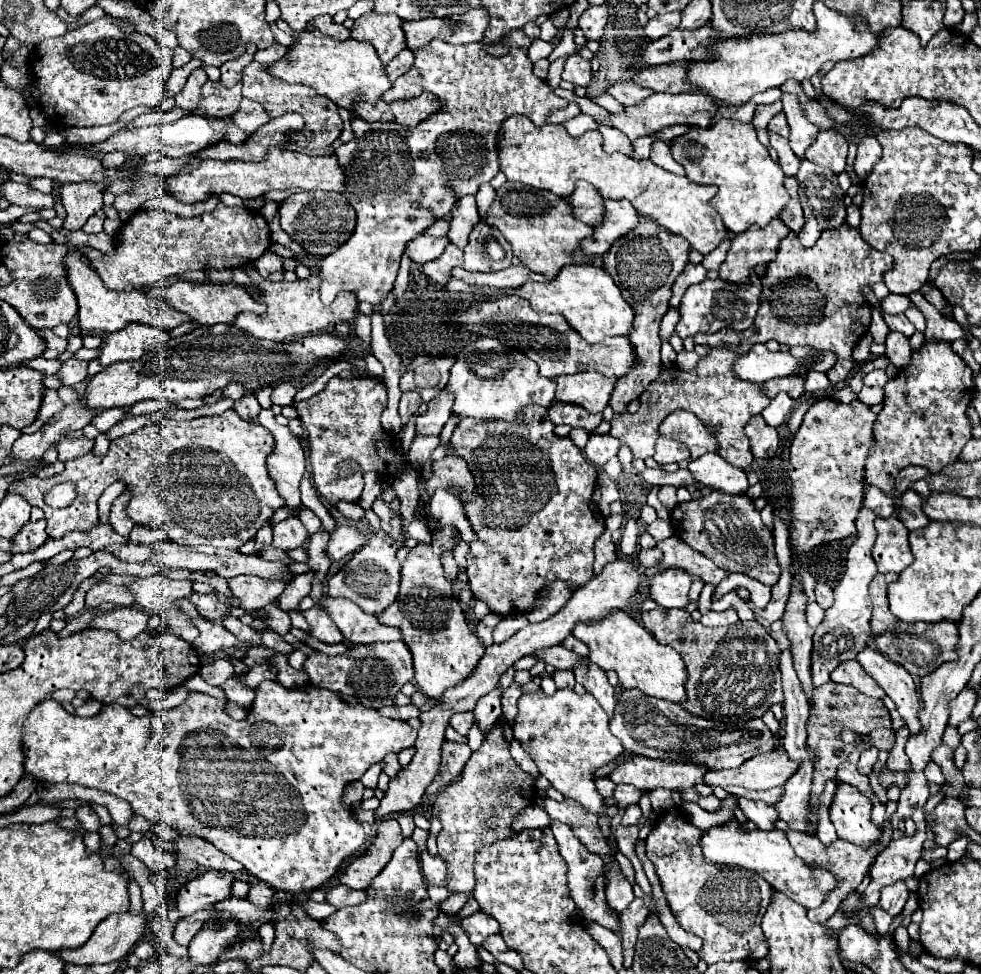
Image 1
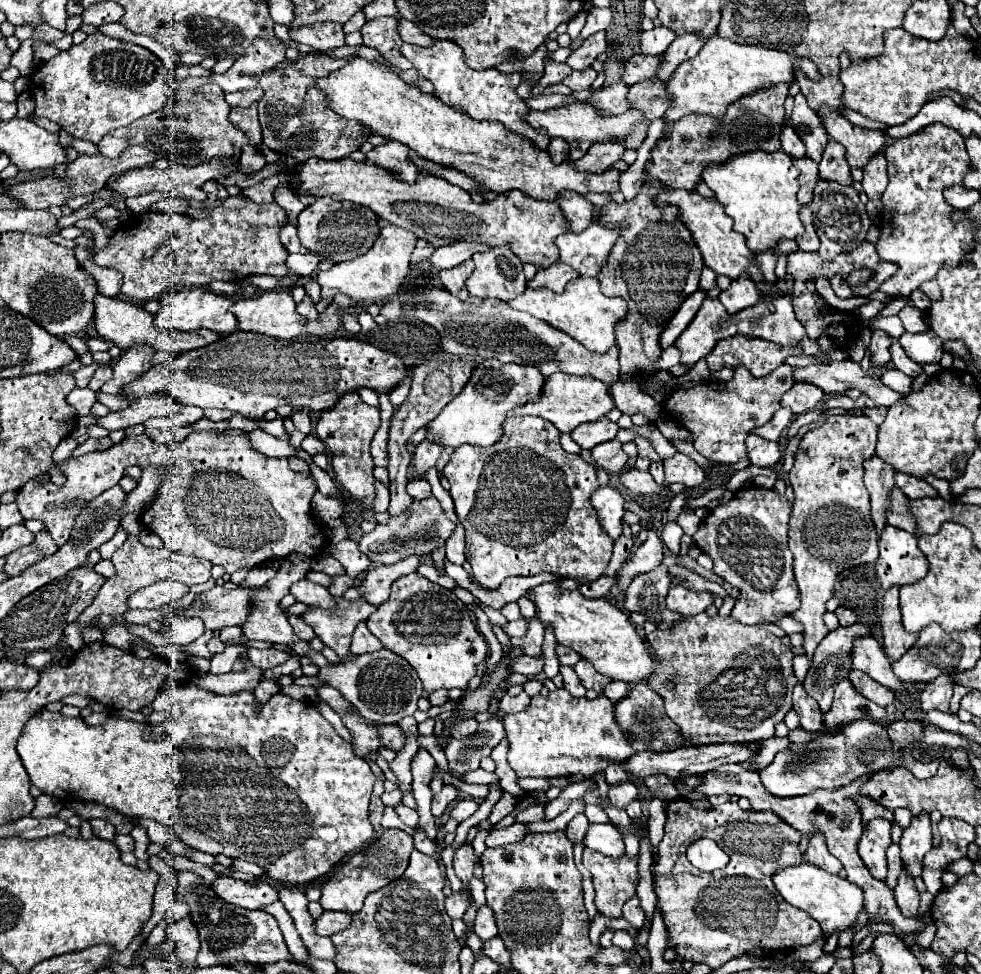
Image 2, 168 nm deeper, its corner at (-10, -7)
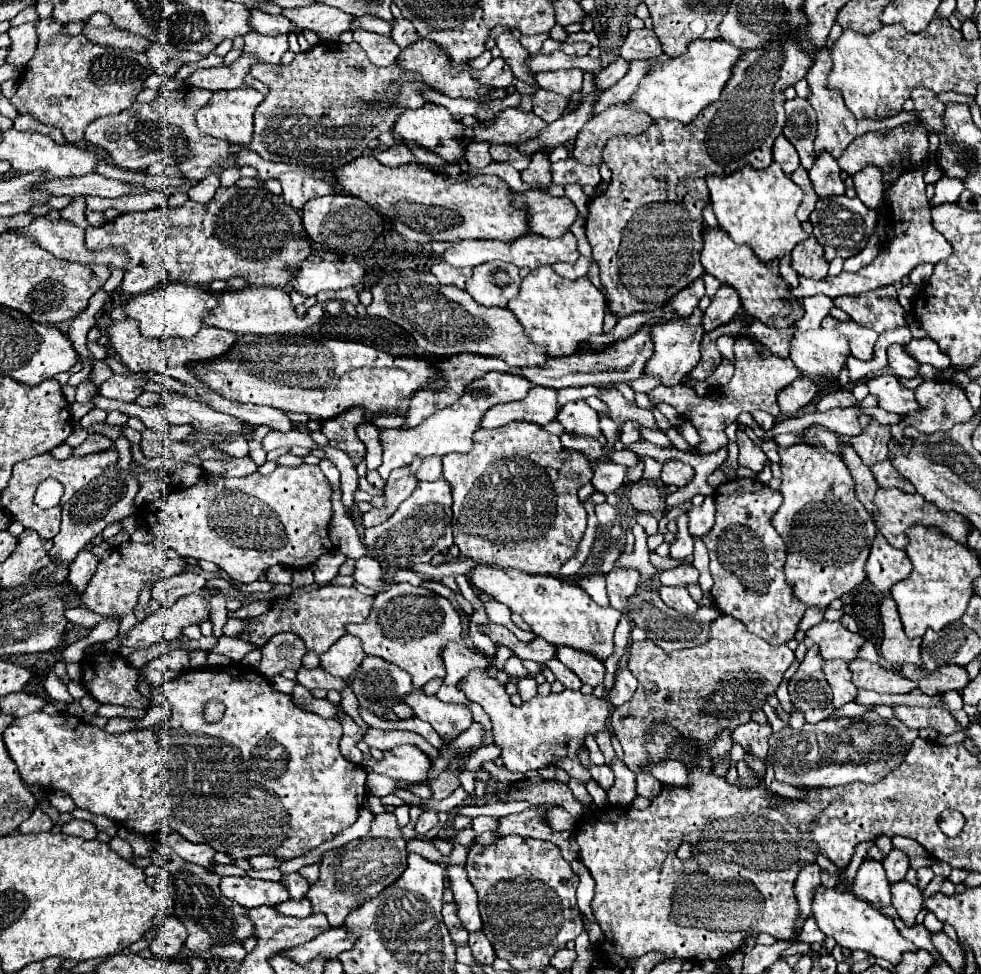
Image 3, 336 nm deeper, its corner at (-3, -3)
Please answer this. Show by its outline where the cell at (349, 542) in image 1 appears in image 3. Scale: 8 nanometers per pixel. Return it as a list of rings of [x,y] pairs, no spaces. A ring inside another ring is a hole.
[[[443,478],[435,482],[421,482],[415,492],[399,504],[389,520],[365,530],[363,544],[367,552],[381,562],[385,576],[389,576],[393,568],[403,568],[407,562],[429,562],[437,552],[443,552],[453,544],[451,504],[449,482]]]

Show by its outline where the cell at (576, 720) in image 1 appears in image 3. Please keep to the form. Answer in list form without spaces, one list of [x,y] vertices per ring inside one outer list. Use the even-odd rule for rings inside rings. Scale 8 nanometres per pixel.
[[[485,670],[471,672],[465,676],[465,682],[459,686],[465,696],[473,702],[479,702],[493,722],[495,746],[501,748],[501,760],[509,772],[525,774],[531,770],[541,770],[555,764],[559,758],[579,760],[579,752],[585,748],[587,734],[595,736],[607,728],[609,722],[609,704],[605,698],[593,694],[585,696],[581,692],[563,690],[559,694],[535,696],[521,706],[513,706],[505,688],[489,678]]]

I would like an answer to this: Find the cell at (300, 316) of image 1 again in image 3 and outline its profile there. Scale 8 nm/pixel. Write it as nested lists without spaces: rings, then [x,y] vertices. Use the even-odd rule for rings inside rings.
[[[247,286],[247,290],[231,290],[219,296],[219,304],[213,310],[213,318],[205,324],[217,326],[229,332],[235,332],[237,336],[243,334],[291,334],[291,332],[303,332],[309,326],[315,326],[323,320],[323,306],[315,304],[307,310],[303,318],[295,314],[295,308],[291,306],[289,294],[279,288],[261,288],[261,286]]]

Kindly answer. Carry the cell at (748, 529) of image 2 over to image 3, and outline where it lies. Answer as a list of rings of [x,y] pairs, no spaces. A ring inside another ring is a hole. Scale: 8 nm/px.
[[[735,478],[725,484],[721,484],[715,490],[715,526],[709,534],[705,534],[701,540],[705,542],[711,558],[711,576],[713,576],[713,600],[719,606],[723,614],[729,614],[737,620],[741,620],[749,632],[769,640],[771,644],[785,644],[789,638],[795,636],[797,624],[801,616],[805,614],[805,606],[797,602],[791,594],[789,584],[785,582],[783,564],[785,564],[785,542],[777,534],[777,530],[771,524],[773,514],[779,510],[783,502],[783,496],[779,490],[771,490],[767,484],[753,480],[753,478]]]

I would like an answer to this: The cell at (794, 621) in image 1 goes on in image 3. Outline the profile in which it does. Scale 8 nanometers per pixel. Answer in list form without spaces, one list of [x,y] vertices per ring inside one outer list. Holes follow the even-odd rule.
[[[793,444],[789,448],[779,448],[781,470],[783,470],[783,504],[773,516],[773,526],[781,534],[787,546],[785,578],[793,588],[793,596],[805,606],[825,608],[835,598],[841,598],[845,592],[853,590],[865,578],[865,562],[875,538],[877,526],[873,516],[865,510],[855,494],[855,482],[851,478],[849,466],[843,460],[841,452],[831,452],[823,444]]]

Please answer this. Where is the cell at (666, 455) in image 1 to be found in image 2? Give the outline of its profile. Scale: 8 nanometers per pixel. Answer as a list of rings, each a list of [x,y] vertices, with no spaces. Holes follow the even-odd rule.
[[[680,452],[676,456],[664,460],[664,474],[666,474],[668,486],[678,482],[678,484],[684,484],[686,488],[698,488],[706,478],[704,470],[694,460],[690,460],[688,456],[684,456]]]

